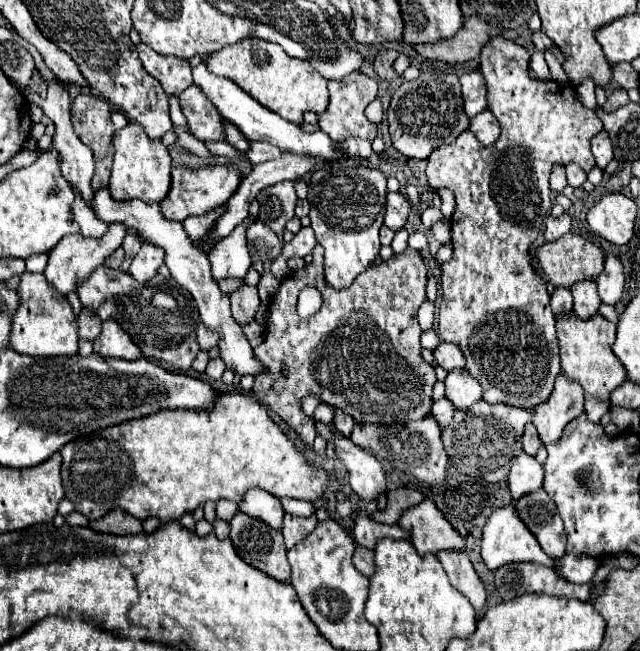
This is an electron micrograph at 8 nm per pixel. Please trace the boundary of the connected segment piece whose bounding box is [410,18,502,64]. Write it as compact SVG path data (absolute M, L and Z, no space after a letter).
M464 18L464 24L456 32L456 36L452 36L448 40L438 40L434 44L416 44L410 48L426 60L458 64L458 62L468 62L468 60L476 58L480 54L482 46L494 34L502 34L502 28L496 28L478 18Z

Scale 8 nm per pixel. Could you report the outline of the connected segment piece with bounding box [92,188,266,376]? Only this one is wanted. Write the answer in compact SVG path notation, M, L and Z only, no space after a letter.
M100 188L100 190L94 192L92 210L106 224L110 224L110 222L126 222L128 228L140 230L146 242L152 242L152 244L156 244L156 246L160 246L160 248L166 250L166 258L164 260L166 260L166 266L168 266L172 278L194 296L194 300L198 304L198 312L200 312L202 324L206 328L210 328L212 332L218 332L220 334L220 340L218 340L220 358L224 360L224 364L226 364L228 370L232 370L238 376L244 376L244 374L258 376L258 374L264 374L266 372L264 364L254 356L254 350L252 350L250 342L246 340L246 334L242 332L240 324L234 320L234 316L230 312L228 296L222 294L220 288L218 288L218 284L212 280L210 262L208 262L206 254L204 252L196 252L196 248L192 248L192 240L184 232L184 226L180 222L166 220L162 216L160 206L156 202L154 204L148 204L148 202L144 202L140 198L118 202L118 200L114 200L110 196L110 192L106 188Z

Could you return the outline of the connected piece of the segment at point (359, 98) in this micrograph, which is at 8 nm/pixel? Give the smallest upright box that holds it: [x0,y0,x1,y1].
[318,72,378,142]

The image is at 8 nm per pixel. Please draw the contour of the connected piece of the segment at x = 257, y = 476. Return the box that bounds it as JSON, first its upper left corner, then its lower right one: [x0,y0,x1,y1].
[60,394,328,522]

